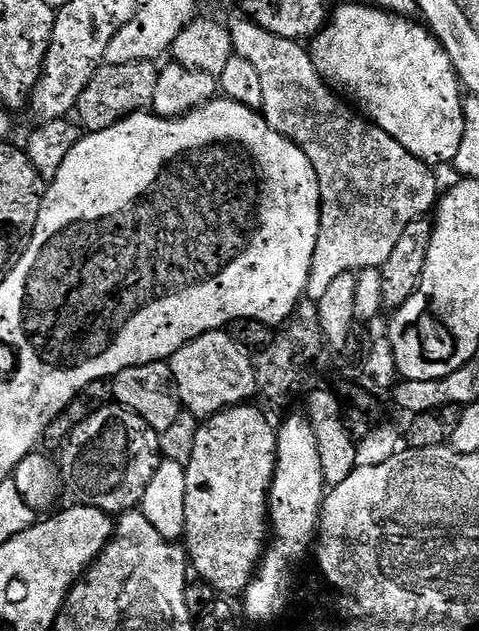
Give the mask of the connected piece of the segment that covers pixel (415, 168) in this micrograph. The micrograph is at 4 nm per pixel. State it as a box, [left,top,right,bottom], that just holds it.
[227,19,439,303]

